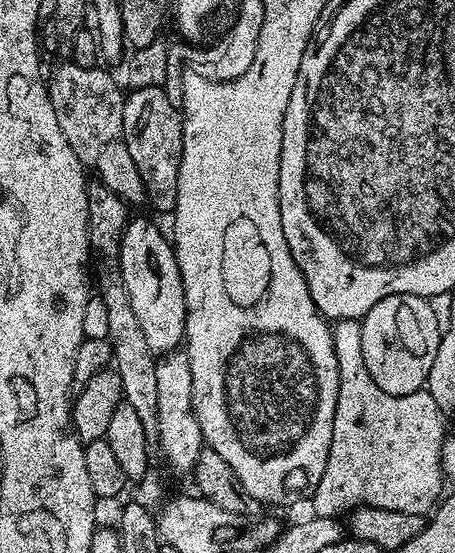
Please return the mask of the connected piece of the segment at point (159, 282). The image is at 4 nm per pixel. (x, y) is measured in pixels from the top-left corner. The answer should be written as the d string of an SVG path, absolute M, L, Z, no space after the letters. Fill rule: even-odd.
M131 218L122 234L120 269L124 285L128 285L132 313L136 313L136 322L148 340L148 349L156 357L179 350L186 337L186 298L174 245L167 232L165 235L150 219Z

